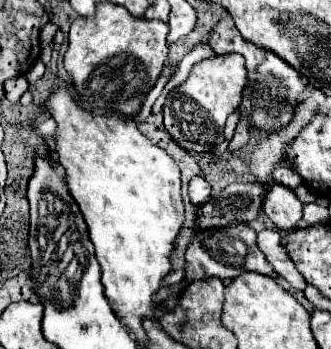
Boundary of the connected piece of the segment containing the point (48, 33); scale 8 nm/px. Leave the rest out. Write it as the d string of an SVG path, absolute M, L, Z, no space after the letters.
M47 23L42 27L40 31L40 41L42 48L52 48L54 46L53 39L57 30L58 28L54 23Z

